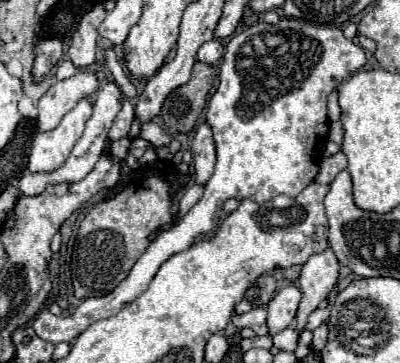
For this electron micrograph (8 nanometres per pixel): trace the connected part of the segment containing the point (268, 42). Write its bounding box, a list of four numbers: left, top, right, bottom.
[31,18,365,344]

